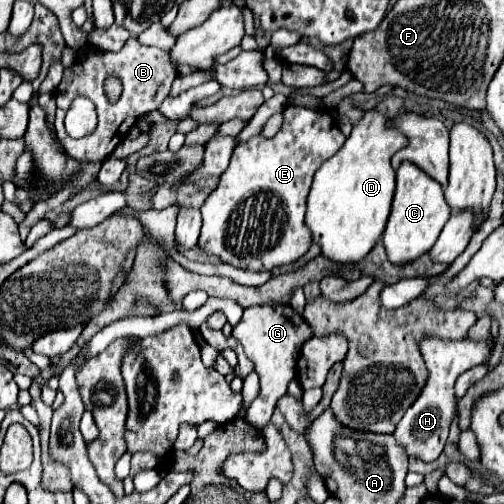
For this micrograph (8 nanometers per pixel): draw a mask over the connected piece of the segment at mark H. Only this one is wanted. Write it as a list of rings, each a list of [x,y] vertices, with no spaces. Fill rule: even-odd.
[[[421,338],[419,342],[419,350],[421,356],[425,360],[427,366],[427,382],[419,394],[419,398],[409,406],[409,410],[405,412],[405,416],[401,418],[401,422],[397,424],[395,430],[395,438],[397,442],[407,450],[409,456],[417,456],[423,462],[433,462],[439,458],[439,454],[443,452],[445,440],[447,440],[447,432],[449,432],[449,424],[455,416],[455,380],[467,372],[473,366],[485,364],[491,358],[495,340],[443,340],[443,338]]]

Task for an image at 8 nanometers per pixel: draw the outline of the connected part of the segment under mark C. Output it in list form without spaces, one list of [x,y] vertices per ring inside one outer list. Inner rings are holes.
[[[401,162],[397,170],[397,190],[391,204],[391,214],[383,232],[383,242],[389,260],[393,264],[405,264],[429,252],[431,246],[437,242],[449,216],[451,208],[445,202],[441,184],[433,182],[433,178],[429,178],[423,170],[419,170],[411,162]]]

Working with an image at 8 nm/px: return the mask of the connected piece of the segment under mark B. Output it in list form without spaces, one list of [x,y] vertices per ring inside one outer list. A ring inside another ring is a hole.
[[[129,38],[119,52],[103,52],[103,50],[79,52],[75,64],[65,68],[63,80],[55,92],[57,96],[57,138],[63,144],[65,152],[79,162],[103,162],[115,150],[115,146],[123,140],[125,136],[123,132],[135,126],[137,118],[159,108],[159,102],[157,102],[159,88],[163,86],[163,100],[165,100],[169,96],[169,88],[175,78],[177,78],[177,68],[171,64],[169,52],[143,45],[137,38]],[[109,74],[117,74],[123,82],[123,94],[117,104],[109,104],[105,96],[104,82]],[[77,94],[87,94],[89,98],[93,98],[93,102],[97,104],[97,112],[99,112],[99,124],[89,136],[69,138],[65,134],[63,118],[65,118],[69,102]]]

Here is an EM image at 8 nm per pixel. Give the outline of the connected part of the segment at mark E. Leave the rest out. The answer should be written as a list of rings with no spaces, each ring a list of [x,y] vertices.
[[[289,104],[283,110],[283,126],[275,138],[259,140],[259,136],[251,136],[233,152],[217,190],[201,206],[203,228],[199,248],[251,272],[273,270],[301,258],[313,242],[311,230],[305,224],[311,178],[345,140],[329,110],[319,112]]]

